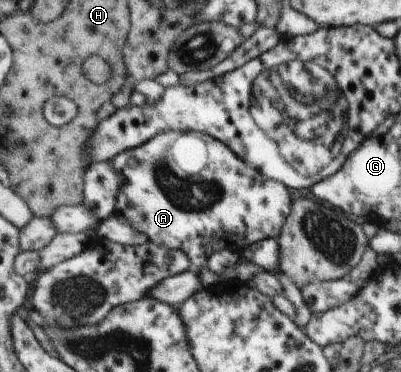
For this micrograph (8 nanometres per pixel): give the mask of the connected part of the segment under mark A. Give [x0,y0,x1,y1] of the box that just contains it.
[111,131,292,272]

